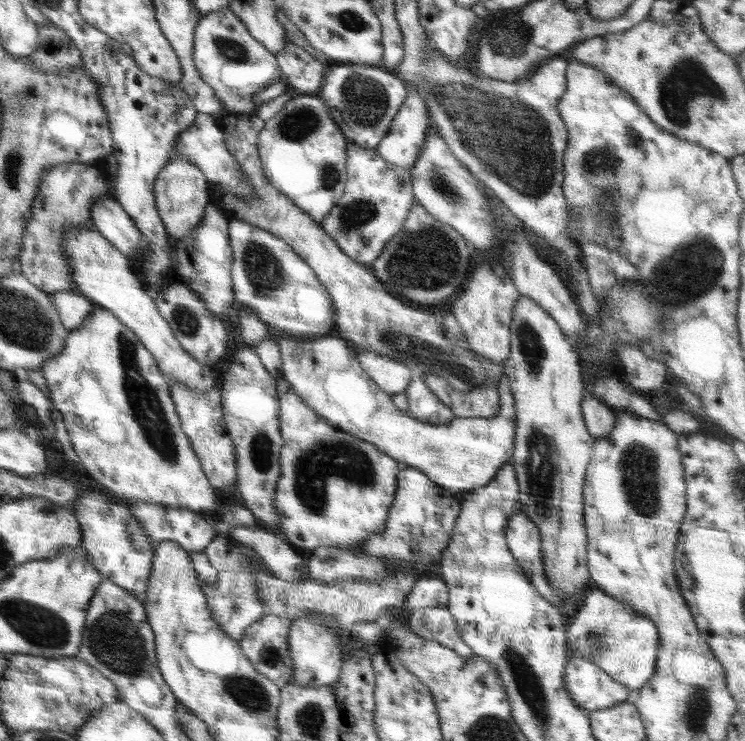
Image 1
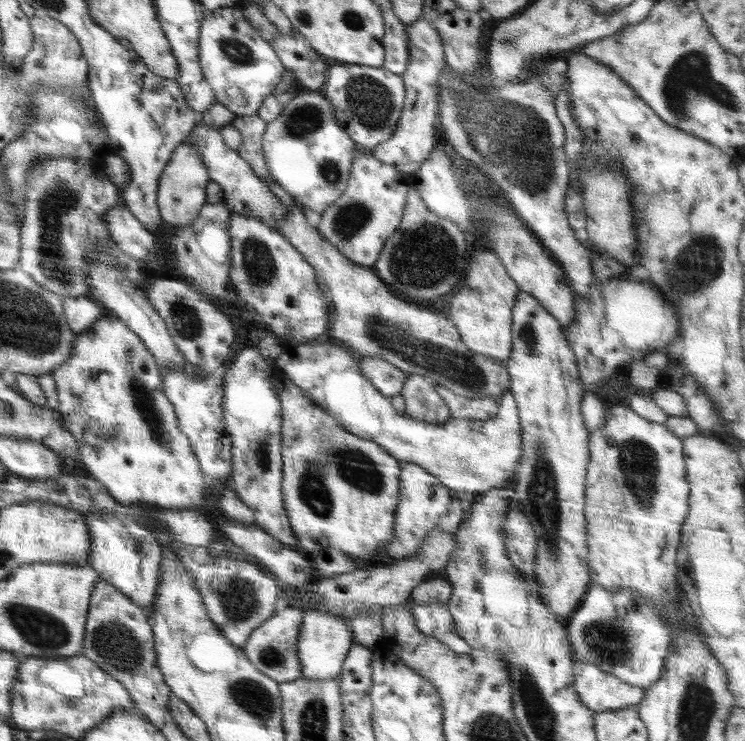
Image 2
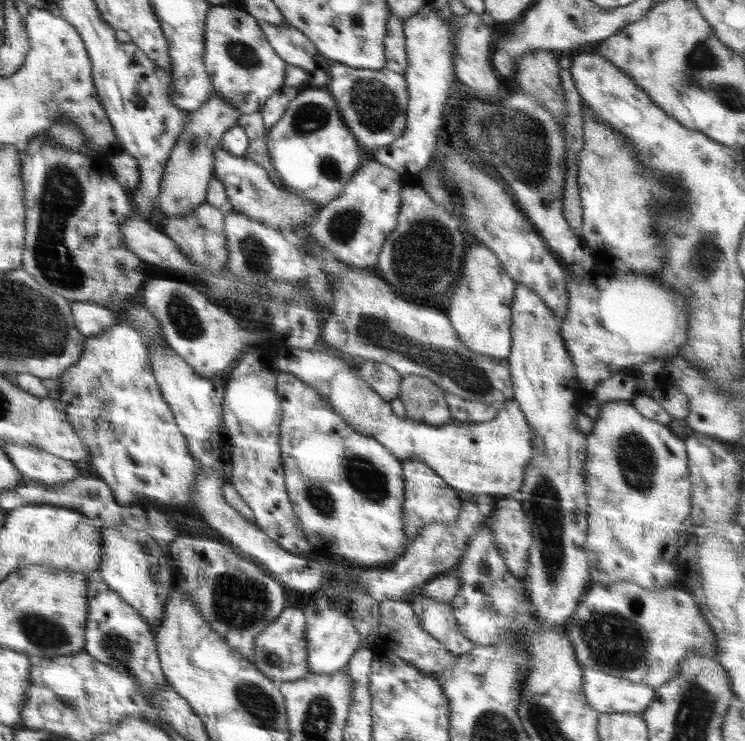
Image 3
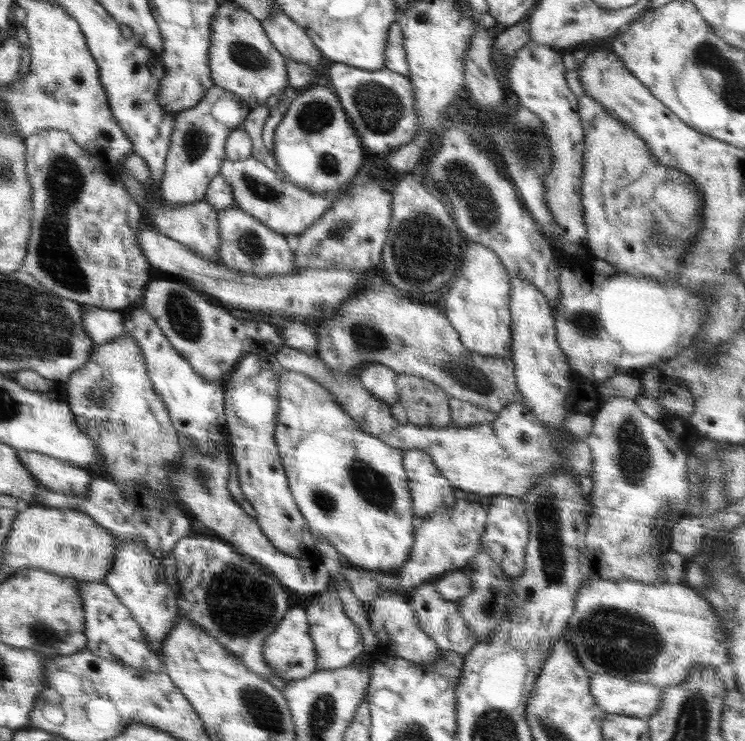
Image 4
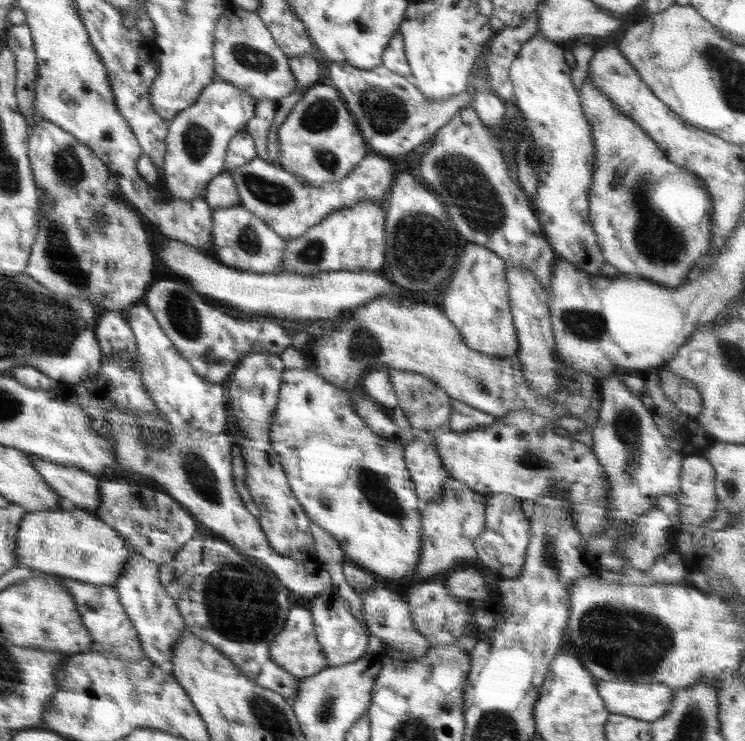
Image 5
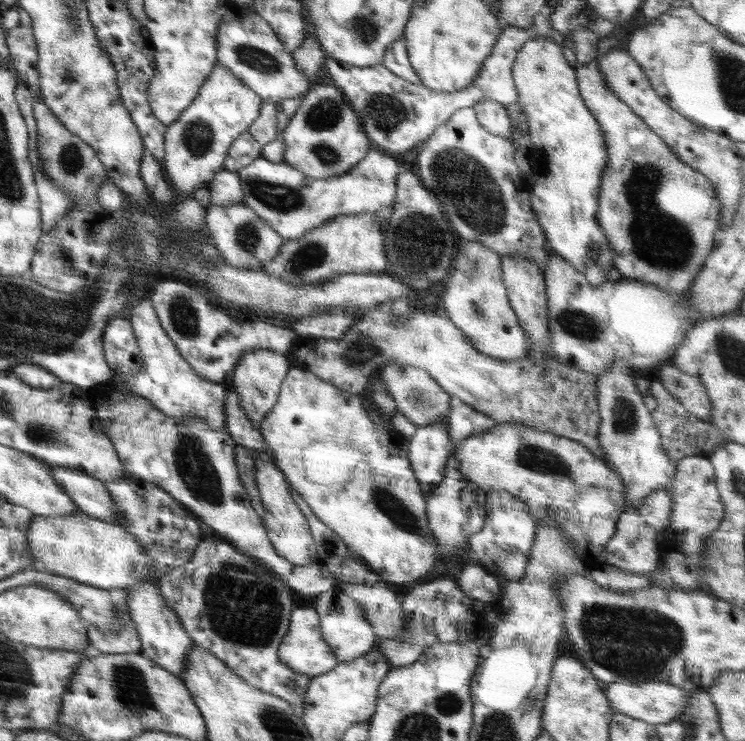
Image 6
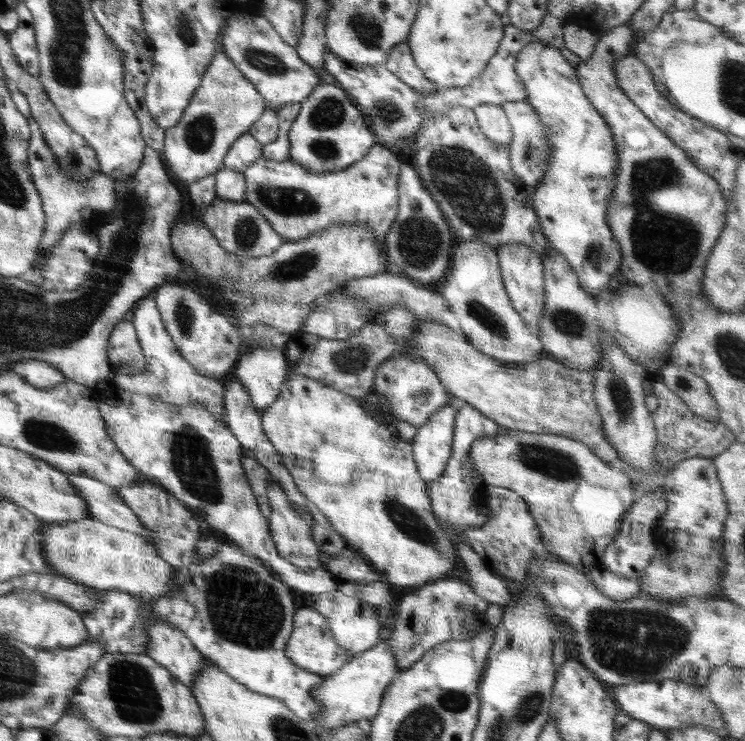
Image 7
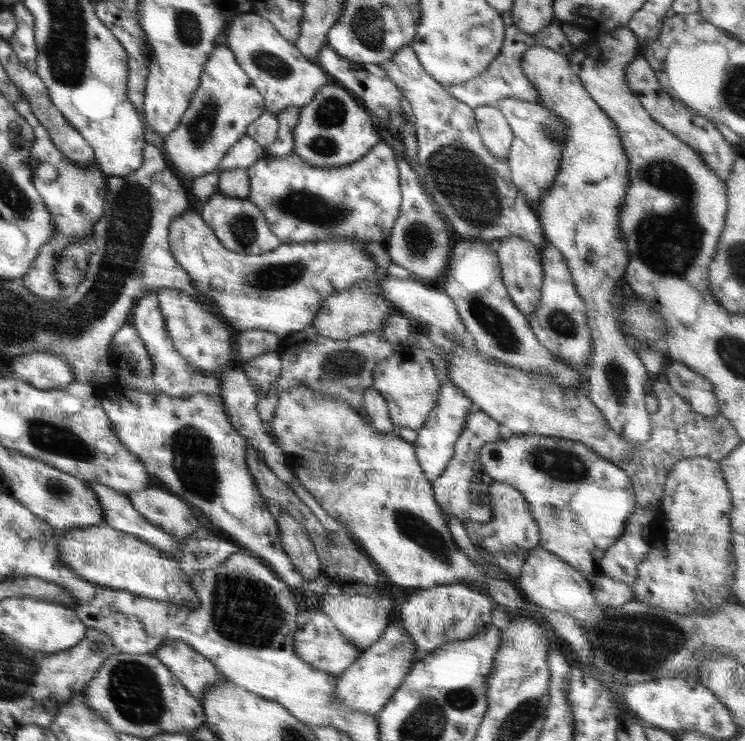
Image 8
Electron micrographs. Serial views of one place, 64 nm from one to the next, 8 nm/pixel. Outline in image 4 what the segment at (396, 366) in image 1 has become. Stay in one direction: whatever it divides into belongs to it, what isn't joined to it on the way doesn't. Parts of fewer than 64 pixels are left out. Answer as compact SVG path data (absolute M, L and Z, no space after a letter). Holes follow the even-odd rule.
M381 363L367 364L358 373L362 387L377 400L392 406L399 402L399 393L396 387L396 371L383 366Z

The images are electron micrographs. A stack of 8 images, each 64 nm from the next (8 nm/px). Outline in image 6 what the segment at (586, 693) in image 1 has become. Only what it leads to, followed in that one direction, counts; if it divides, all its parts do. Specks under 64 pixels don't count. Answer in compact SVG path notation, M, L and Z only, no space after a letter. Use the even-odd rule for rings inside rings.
M662 681L608 683L604 693L614 712L626 714L652 725L666 724L672 722L674 718L680 718L690 702L690 691Z

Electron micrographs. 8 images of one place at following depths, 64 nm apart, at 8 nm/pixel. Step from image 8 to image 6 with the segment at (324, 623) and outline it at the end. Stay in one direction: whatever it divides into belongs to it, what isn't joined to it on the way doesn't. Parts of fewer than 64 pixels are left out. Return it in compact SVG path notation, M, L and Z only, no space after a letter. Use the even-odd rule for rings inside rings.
M294 608L290 616L290 628L278 646L278 659L298 673L314 677L330 672L340 664L340 659L332 653L330 644L324 641L320 630L320 617L314 608Z

